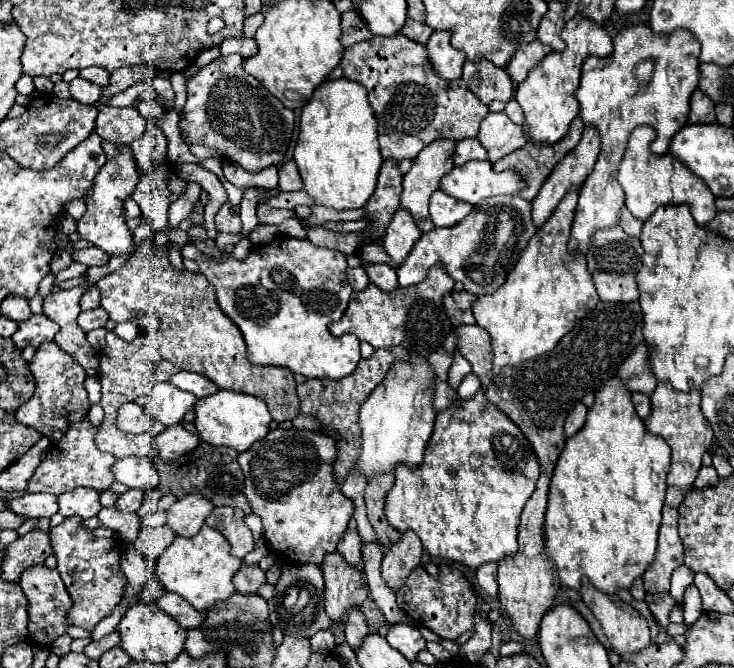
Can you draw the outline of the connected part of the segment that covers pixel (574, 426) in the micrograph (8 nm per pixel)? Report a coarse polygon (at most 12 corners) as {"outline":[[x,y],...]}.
{"outline":[[575,405],[565,421],[565,437],[573,437],[585,425],[587,407]]}

